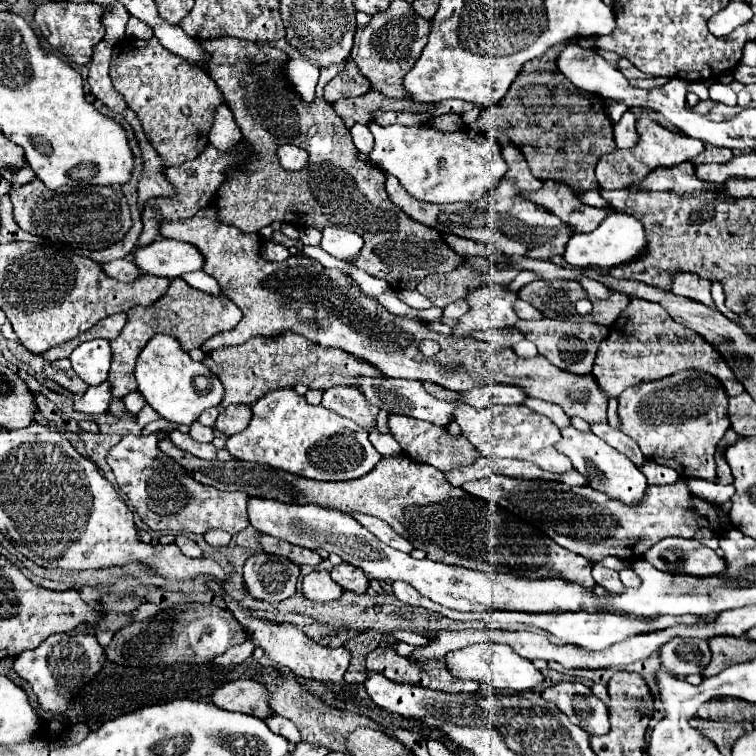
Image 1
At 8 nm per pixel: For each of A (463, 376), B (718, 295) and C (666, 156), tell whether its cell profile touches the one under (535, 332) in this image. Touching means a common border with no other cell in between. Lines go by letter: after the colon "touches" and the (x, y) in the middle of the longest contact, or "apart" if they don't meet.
A: touches (560, 368)
B: apart
C: apart

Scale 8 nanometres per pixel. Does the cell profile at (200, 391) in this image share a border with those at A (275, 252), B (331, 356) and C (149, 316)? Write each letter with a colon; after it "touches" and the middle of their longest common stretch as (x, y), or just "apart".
A: apart
B: touches (218, 379)
C: touches (147, 343)

